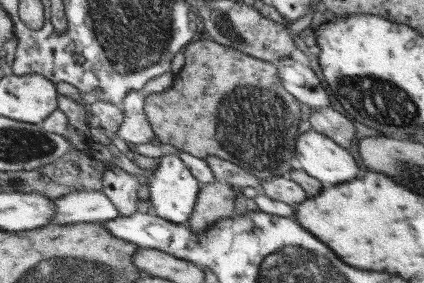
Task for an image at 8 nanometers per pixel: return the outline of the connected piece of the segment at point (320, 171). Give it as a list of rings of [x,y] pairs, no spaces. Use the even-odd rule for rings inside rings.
[[[313,130],[303,132],[297,138],[294,164],[323,186],[342,185],[359,172],[347,149]]]

